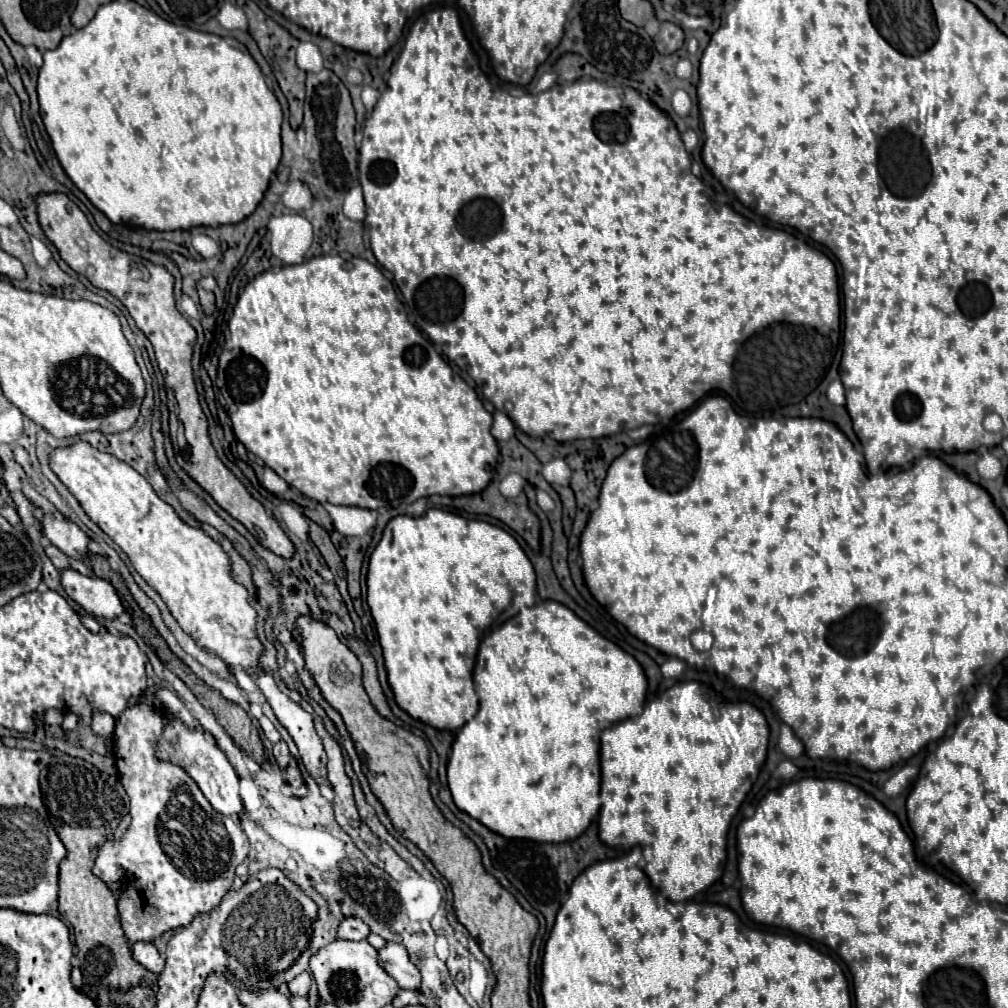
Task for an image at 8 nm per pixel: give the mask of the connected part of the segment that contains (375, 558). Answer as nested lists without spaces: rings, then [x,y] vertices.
[[[430,508],[424,516],[412,518],[412,516],[396,516],[392,518],[384,532],[382,532],[382,540],[378,542],[378,546],[374,548],[372,556],[370,556],[370,564],[368,564],[368,576],[366,576],[366,586],[368,586],[368,606],[370,606],[370,614],[376,622],[376,632],[378,632],[378,642],[382,646],[382,656],[384,656],[384,666],[388,672],[388,684],[394,692],[394,702],[408,712],[414,720],[420,720],[436,730],[458,730],[462,728],[468,720],[474,718],[474,714],[478,712],[478,696],[474,690],[474,682],[472,682],[472,668],[476,662],[476,652],[478,652],[478,644],[482,640],[482,634],[488,630],[488,626],[510,607],[510,616],[513,616],[524,606],[534,606],[536,602],[536,574],[534,568],[530,564],[530,560],[526,558],[524,550],[520,548],[520,544],[514,540],[514,536],[510,536],[506,530],[482,522],[482,520],[466,520],[462,516],[438,510],[438,508]]]

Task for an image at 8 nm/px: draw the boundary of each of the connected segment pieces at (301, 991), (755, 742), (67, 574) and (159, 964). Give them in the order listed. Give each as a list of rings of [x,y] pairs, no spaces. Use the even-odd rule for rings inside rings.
[[[306,972],[300,974],[300,976],[296,976],[292,982],[288,982],[288,990],[292,994],[298,994],[298,996],[306,996],[308,988],[310,988],[310,976]]]
[[[676,682],[646,702],[640,716],[602,730],[602,806],[590,824],[598,823],[600,842],[610,848],[630,850],[638,846],[646,860],[644,872],[650,884],[672,902],[688,902],[720,878],[730,820],[758,778],[760,766],[766,760],[766,748],[768,724],[760,710],[746,702],[724,704],[698,682]]]
[[[68,568],[60,570],[60,584],[64,592],[96,618],[114,618],[124,612],[124,606],[110,582],[96,576],[82,576]]]
[[[136,942],[132,946],[132,958],[144,966],[146,970],[154,972],[154,974],[160,974],[162,968],[164,968],[164,958],[162,954],[156,950],[154,944],[144,944],[144,942]]]

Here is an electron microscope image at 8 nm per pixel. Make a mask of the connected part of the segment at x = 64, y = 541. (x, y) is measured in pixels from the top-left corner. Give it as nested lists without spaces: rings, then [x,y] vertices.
[[[42,516],[40,518],[42,536],[60,548],[66,556],[82,560],[88,552],[88,536],[70,520]]]

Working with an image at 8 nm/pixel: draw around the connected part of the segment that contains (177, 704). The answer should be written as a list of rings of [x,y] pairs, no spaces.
[[[156,686],[156,698],[158,698],[162,704],[166,704],[172,712],[176,712],[176,716],[182,718],[188,726],[192,726],[192,728],[198,726],[198,722],[192,718],[192,714],[184,708],[182,700],[180,700],[172,690],[166,690],[166,688],[162,688],[162,686]]]

